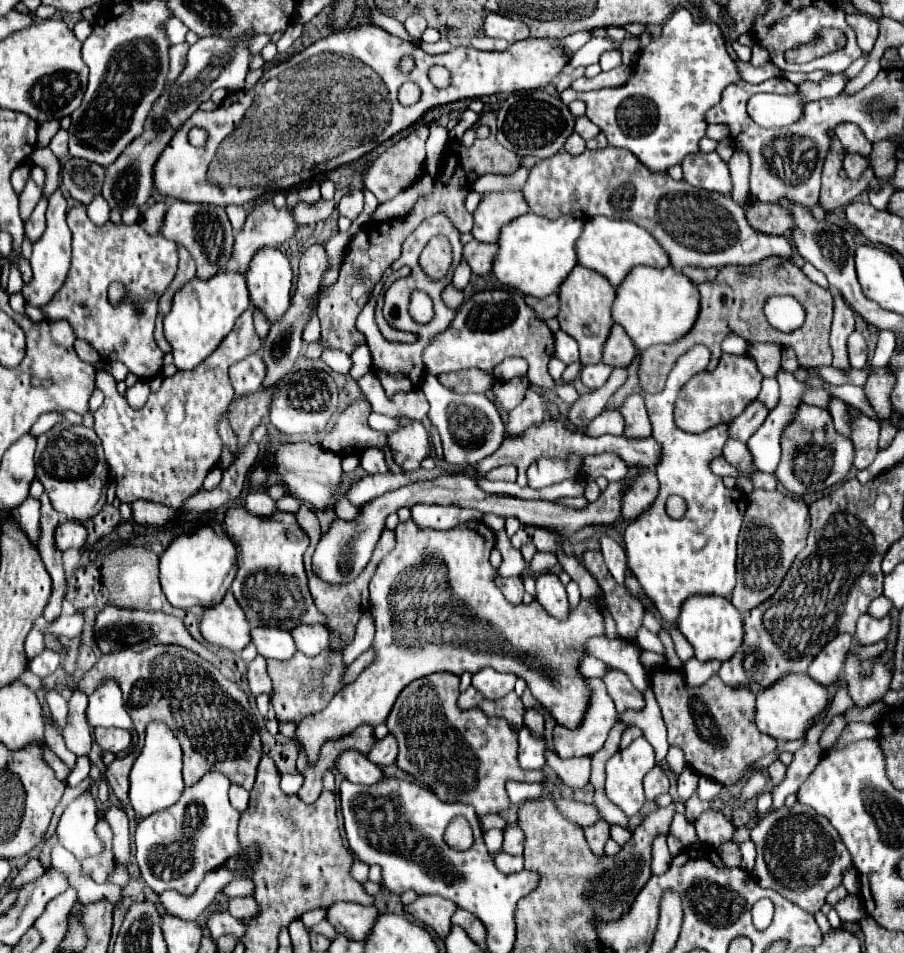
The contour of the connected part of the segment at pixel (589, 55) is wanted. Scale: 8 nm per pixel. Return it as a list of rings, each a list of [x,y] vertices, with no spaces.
[[[592,38],[592,42],[584,44],[578,52],[574,52],[574,54],[570,56],[570,60],[568,60],[568,64],[566,64],[566,70],[574,70],[574,68],[578,68],[578,66],[596,64],[598,58],[600,58],[600,54],[602,54],[604,50],[618,50],[618,48],[620,48],[620,42],[616,42],[616,40],[612,40],[612,44],[610,44],[610,40],[606,42],[606,40],[594,40],[594,38]]]

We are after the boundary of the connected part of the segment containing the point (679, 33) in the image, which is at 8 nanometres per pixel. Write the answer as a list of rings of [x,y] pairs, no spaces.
[[[678,8],[662,26],[662,36],[652,40],[640,54],[638,64],[634,66],[632,80],[626,86],[620,88],[602,88],[596,92],[576,92],[576,90],[564,90],[560,94],[560,100],[570,104],[574,100],[584,100],[588,104],[586,116],[600,126],[600,130],[606,134],[610,146],[626,148],[632,154],[640,158],[650,170],[654,172],[666,172],[668,168],[680,164],[684,156],[698,152],[698,142],[706,136],[706,120],[704,112],[718,104],[722,90],[730,84],[740,80],[736,62],[726,52],[726,44],[722,38],[722,32],[712,22],[698,22],[694,20],[692,12],[686,8]]]

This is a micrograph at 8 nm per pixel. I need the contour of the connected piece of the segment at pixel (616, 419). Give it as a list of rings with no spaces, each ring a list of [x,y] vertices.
[[[604,410],[598,414],[590,424],[582,428],[588,436],[602,436],[602,434],[612,434],[612,436],[622,436],[624,430],[624,418],[618,410]]]

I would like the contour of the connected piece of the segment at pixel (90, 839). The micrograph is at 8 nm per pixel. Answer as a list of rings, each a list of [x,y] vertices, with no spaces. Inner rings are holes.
[[[90,792],[80,794],[62,814],[58,824],[58,842],[76,852],[76,858],[86,858],[102,850],[102,842],[94,832],[96,800]]]

